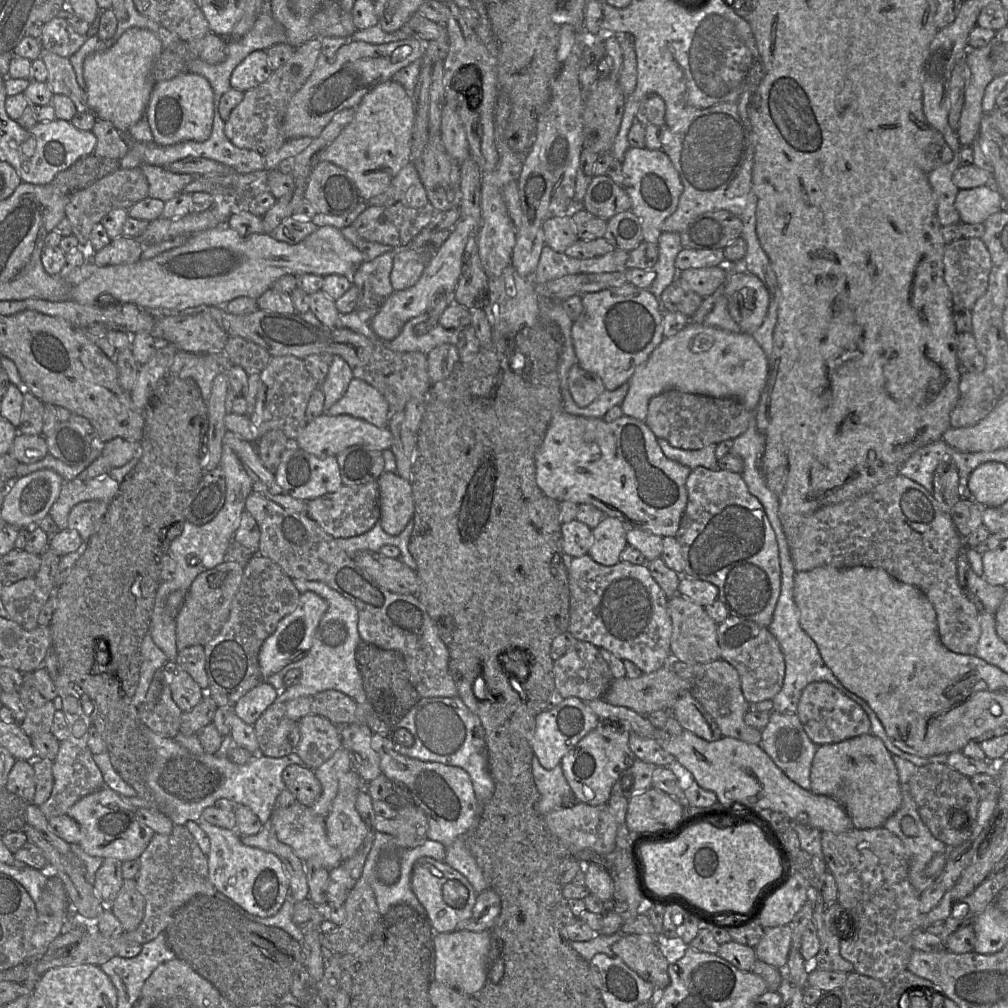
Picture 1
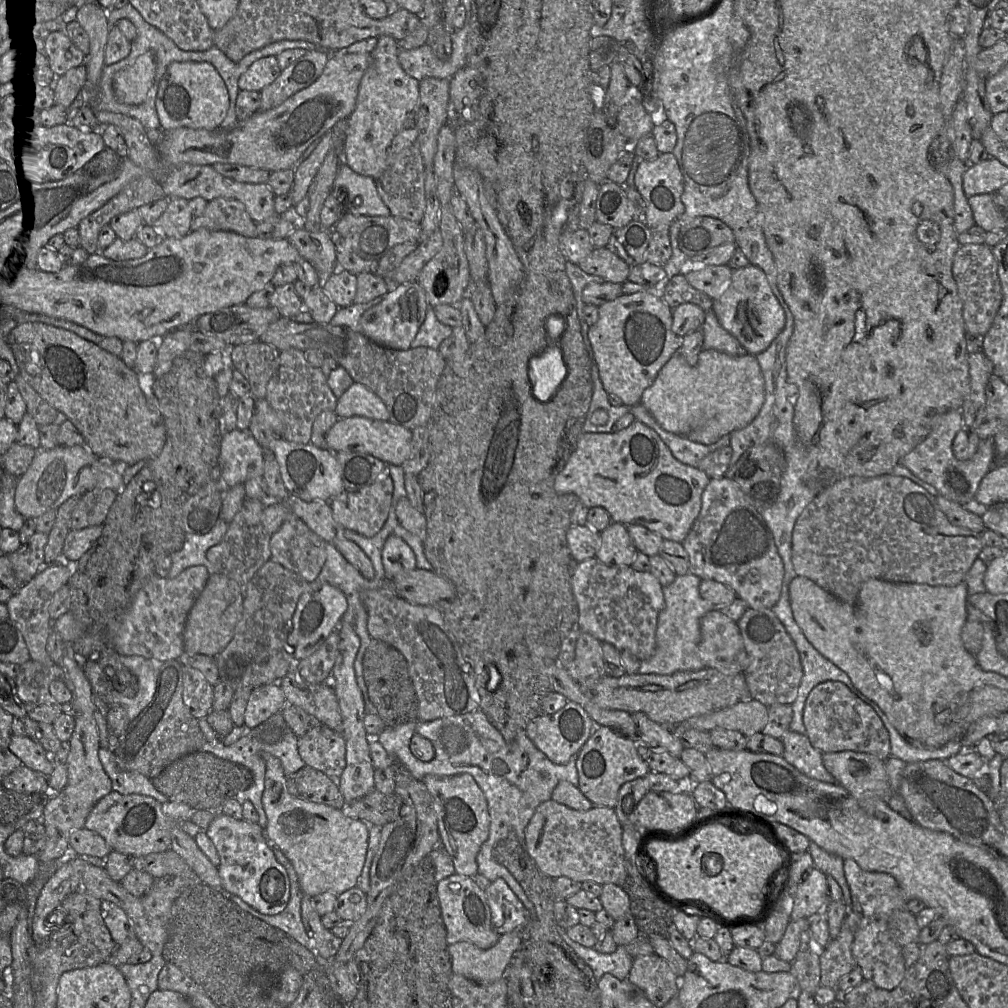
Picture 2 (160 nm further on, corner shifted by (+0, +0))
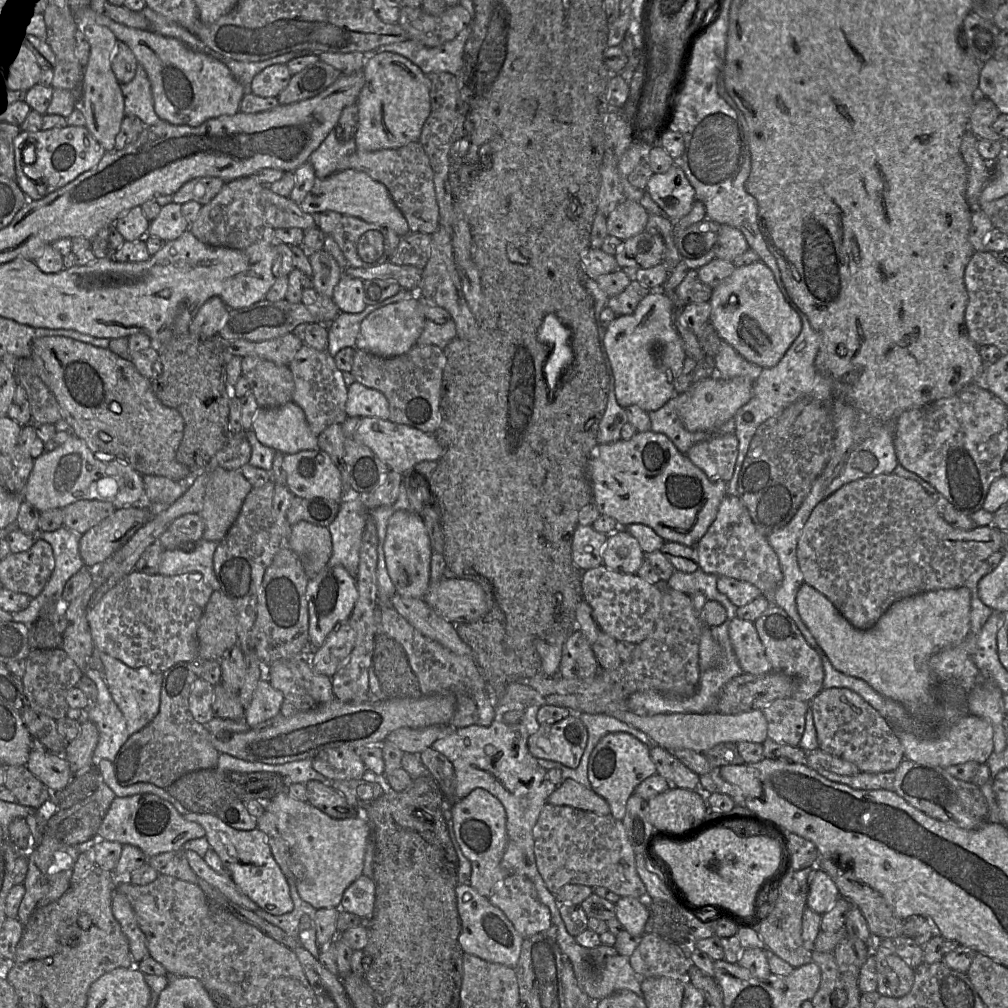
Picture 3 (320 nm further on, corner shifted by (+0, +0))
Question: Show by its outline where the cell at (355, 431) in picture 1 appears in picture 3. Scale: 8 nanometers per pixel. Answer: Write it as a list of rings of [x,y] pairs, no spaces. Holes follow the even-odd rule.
[[[378,417],[361,418],[356,431],[355,439],[369,447],[390,470],[405,473],[414,465],[425,460],[438,461],[442,455],[442,448],[434,434],[428,434],[402,424],[383,420]]]

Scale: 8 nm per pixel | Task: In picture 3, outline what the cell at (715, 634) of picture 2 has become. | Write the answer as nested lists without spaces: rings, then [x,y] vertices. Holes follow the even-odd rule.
[[[737,617],[728,621],[729,639],[742,671],[747,674],[772,673],[754,624]]]

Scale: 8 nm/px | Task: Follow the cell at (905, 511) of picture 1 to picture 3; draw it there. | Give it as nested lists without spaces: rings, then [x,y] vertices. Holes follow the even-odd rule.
[[[881,474],[847,483],[814,507],[798,540],[797,560],[803,573],[804,583],[828,598],[854,628],[868,630],[898,600],[927,591],[953,589],[963,586],[978,567],[983,562],[986,562],[990,555],[997,551],[1002,551],[1002,532],[1002,530],[993,526],[976,527],[969,531],[954,528],[940,515],[934,499],[919,483],[895,474]]]

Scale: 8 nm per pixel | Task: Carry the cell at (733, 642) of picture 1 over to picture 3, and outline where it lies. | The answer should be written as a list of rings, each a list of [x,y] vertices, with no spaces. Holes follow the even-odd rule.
[[[771,605],[754,621],[755,629],[765,648],[772,671],[786,674],[795,680],[795,691],[791,698],[810,703],[823,689],[824,670],[819,654],[806,642],[795,622],[788,614]]]

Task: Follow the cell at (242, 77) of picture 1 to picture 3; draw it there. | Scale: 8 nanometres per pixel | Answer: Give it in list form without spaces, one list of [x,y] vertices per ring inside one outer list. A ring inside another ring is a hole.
[[[285,64],[268,66],[254,76],[249,92],[259,97],[277,98],[289,84],[291,76]]]

